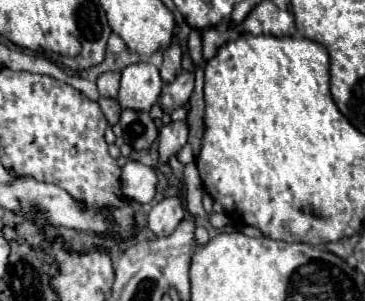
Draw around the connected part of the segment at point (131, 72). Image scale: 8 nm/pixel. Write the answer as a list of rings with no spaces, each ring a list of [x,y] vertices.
[[[152,63],[130,65],[122,71],[118,103],[122,109],[150,111],[160,95],[162,85],[164,83],[160,79],[160,73]]]

